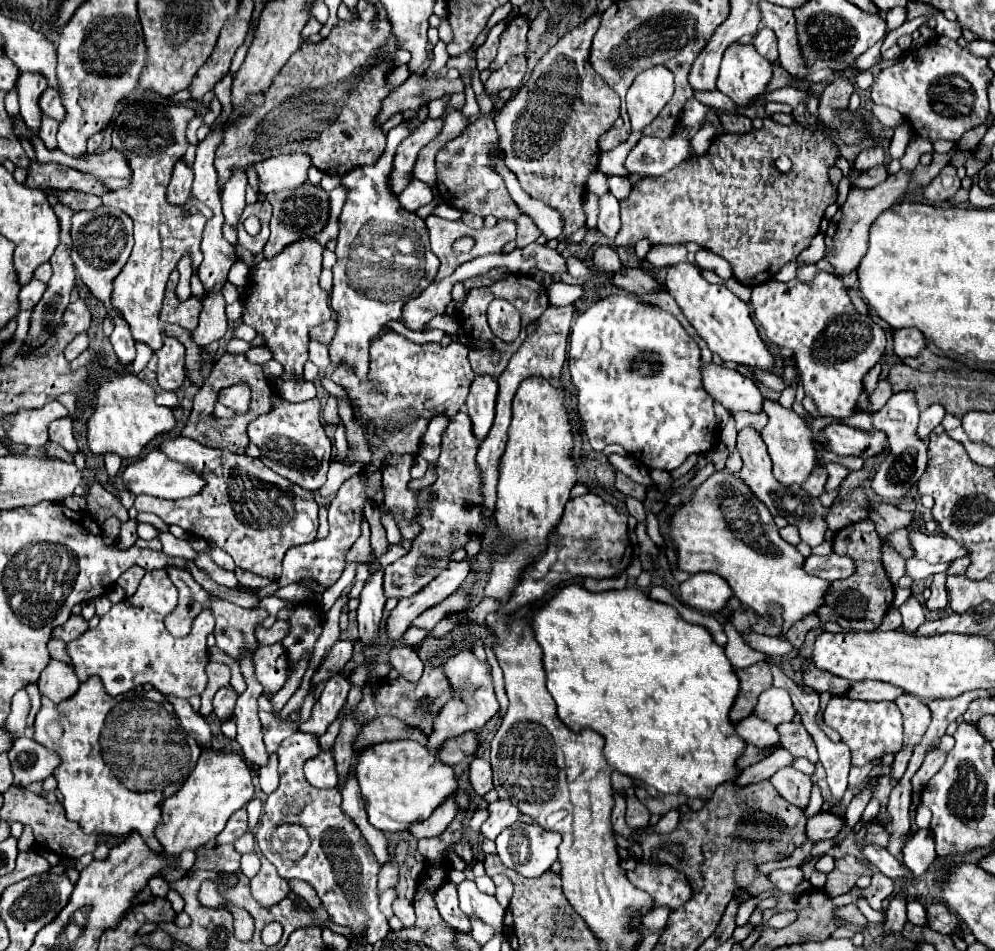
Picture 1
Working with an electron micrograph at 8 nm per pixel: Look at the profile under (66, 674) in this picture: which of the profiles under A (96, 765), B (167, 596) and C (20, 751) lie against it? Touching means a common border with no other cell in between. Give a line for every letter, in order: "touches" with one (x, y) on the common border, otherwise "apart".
A: touches (63, 699)
B: touches (75, 672)
C: apart

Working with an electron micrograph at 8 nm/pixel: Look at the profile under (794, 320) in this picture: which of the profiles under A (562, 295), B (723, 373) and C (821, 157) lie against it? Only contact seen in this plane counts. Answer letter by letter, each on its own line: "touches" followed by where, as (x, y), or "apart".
A: apart
B: apart
C: touches (764, 282)

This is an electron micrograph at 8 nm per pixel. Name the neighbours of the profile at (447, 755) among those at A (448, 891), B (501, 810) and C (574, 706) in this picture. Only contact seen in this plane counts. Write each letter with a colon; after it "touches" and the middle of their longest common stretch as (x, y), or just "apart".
A: apart
B: apart
C: apart

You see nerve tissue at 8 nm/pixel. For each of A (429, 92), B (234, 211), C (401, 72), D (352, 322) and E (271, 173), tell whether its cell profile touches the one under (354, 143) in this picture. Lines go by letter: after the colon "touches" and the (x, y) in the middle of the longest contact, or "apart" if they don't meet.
A: touches (379, 109)
B: touches (232, 174)
C: touches (385, 78)
D: touches (368, 164)
E: touches (286, 154)

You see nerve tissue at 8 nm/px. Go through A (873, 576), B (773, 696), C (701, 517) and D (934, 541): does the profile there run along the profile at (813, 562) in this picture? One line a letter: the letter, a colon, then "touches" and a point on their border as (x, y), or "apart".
A: touches (852, 563)
B: apart
C: touches (812, 574)
D: apart

